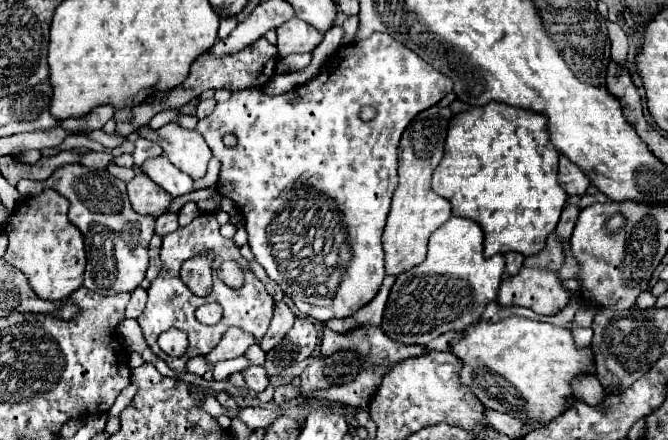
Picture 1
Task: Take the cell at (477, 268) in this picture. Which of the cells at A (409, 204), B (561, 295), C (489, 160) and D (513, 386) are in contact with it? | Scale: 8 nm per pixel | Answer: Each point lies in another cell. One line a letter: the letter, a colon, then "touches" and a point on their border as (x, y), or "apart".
A: touches (427, 247)
B: touches (498, 290)
C: touches (483, 234)
D: touches (471, 325)

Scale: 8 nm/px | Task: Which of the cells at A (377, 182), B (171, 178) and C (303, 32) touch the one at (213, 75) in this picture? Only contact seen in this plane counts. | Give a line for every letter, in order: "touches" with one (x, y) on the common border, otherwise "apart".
A: touches (240, 89)
B: apart
C: touches (277, 51)

